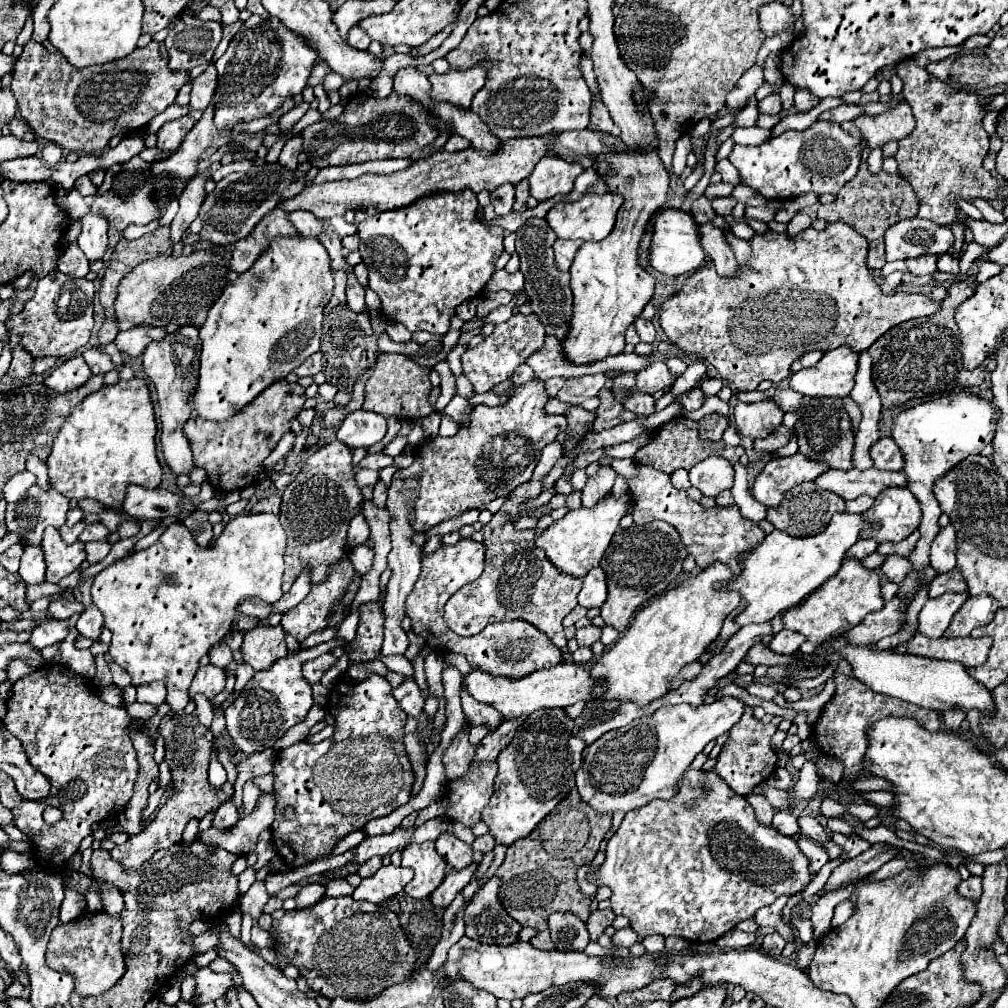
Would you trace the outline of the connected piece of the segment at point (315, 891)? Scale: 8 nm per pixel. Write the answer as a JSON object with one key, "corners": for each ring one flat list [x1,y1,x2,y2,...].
{"corners":[[305,884,303,890,297,894,297,908,305,908,311,902,319,902,325,894,325,888,321,884]]}

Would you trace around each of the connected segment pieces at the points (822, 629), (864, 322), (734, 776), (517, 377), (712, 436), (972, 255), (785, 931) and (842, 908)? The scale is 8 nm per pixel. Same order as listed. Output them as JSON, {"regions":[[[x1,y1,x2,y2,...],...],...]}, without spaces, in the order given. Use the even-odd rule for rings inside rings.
{"regions":[[[845,558,835,576,831,576,819,590,809,594,799,606,785,612,783,624,793,632,801,632,805,636,805,642,799,650,803,654,813,654,821,642,845,634,847,630,851,630,851,626,863,622,869,612,881,610,883,606,885,600,881,596,879,574,875,570,863,568,861,562,855,558]],[[843,222,829,224,823,232,807,228,795,238,787,238,787,234,769,230,765,234,755,234,751,246,753,256,749,266,739,268,739,276,735,280,717,276,715,266,707,260,707,264,691,274,683,288,659,310,659,322,669,342,677,344,691,356,707,360,719,370,721,378,739,392,757,390,759,382,763,380,781,382,791,374,789,370,793,360,809,350,827,352,847,344,851,350,863,352,889,328,905,320,939,312,941,302,933,300,929,294,911,294,903,290,897,290,889,296,883,294,866,265,867,240,861,234,855,234,855,230]],[[747,706,741,720,731,728,729,738,725,746,721,748,721,754,715,764,715,772,727,782,731,790,735,790,741,796,751,794,755,786,759,786,773,770,777,764,777,754,771,748,771,736,775,734,777,726,775,724,763,724,753,716,753,708]],[[527,364,519,366,519,370,515,370,515,374,511,376,511,380,513,380,515,386,521,386,521,384,525,384,525,382,531,380,531,378,533,378,533,370,531,370]],[[709,414,703,416,699,420,699,436,707,438,707,440,721,440,723,430,727,428,727,418,723,418,721,414]],[[971,242,969,246,967,246,967,250,963,252,963,256,959,258,959,276,957,278,961,278,961,276,965,276,967,274,967,270,971,268,971,264,975,262,975,260,979,260,983,254,987,254,987,246,983,246,983,244,977,244,977,242]],[[779,898,779,900,773,902,771,906,765,906,765,908,757,910,755,922,759,924,759,928,765,928,765,926,775,928,775,932,779,932,787,942,791,942,791,938,793,938,791,928,785,926,783,920,781,920,781,910,785,908,785,904,787,904,787,898]],[[851,900,841,902,841,904,835,908,835,916,833,916,833,920,831,920,831,926,837,928,837,926,843,924,853,912,855,912,855,902,851,902]]]}

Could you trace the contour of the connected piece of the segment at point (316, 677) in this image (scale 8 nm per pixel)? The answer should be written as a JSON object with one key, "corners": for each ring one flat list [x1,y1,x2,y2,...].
{"corners":[[331,652,321,654,319,658,309,660,309,662,303,664,303,676,305,676,311,684,315,684,315,682,319,682,319,680,323,678,323,674,325,674,335,662,337,662,337,658,335,658]]}

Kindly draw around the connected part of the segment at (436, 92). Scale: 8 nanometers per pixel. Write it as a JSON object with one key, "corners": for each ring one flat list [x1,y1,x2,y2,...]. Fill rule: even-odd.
{"corners":[[489,60,477,62,475,66,467,68,467,70,449,70,445,74,431,74,429,82,433,86,431,90,431,98,435,102,451,102,455,106,463,106,469,108,471,106,471,98,475,96,475,92,479,88,483,88,485,80,487,80,487,72,489,72]]}

